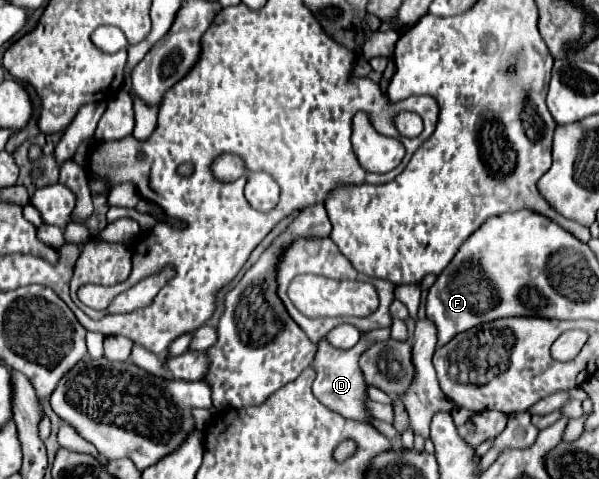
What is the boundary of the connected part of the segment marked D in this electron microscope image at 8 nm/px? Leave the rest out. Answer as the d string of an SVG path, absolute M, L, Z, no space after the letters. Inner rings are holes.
M390 328L365 332L361 336L361 340L357 342L357 346L349 348L349 350L337 350L331 344L327 344L327 340L323 338L323 342L319 344L319 350L317 350L317 358L313 360L313 366L311 366L317 372L317 378L313 382L313 394L319 398L319 402L325 404L329 410L335 410L337 414L345 416L345 418L371 424L375 418L373 418L373 414L369 412L369 406L367 406L369 384L365 382L363 372L359 368L359 358L365 350L369 350L369 346L373 346L377 342L385 342L387 338L390 338Z

